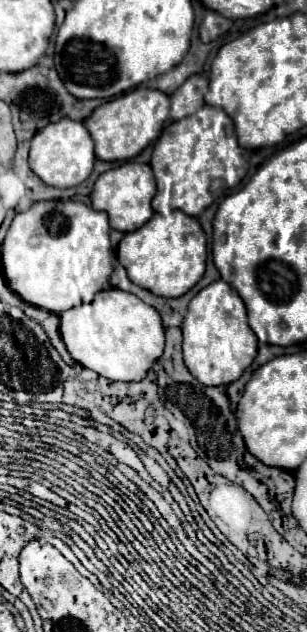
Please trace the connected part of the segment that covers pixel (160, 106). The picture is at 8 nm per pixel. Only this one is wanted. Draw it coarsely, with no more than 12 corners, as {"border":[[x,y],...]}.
{"border":[[141,86],[85,120],[99,160],[157,140],[169,96]]}

